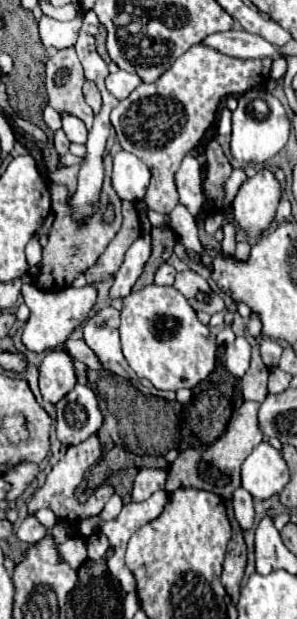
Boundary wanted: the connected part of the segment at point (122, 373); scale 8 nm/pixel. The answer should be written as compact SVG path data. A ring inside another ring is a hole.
M105 307L105 309L99 309L93 317L87 317L83 321L83 339L93 349L103 369L123 379L129 379L145 395L157 395L167 401L175 399L173 391L155 391L155 387L149 381L141 381L135 375L135 371L129 367L129 363L125 361L121 353L121 343L119 343L119 311L117 309Z

